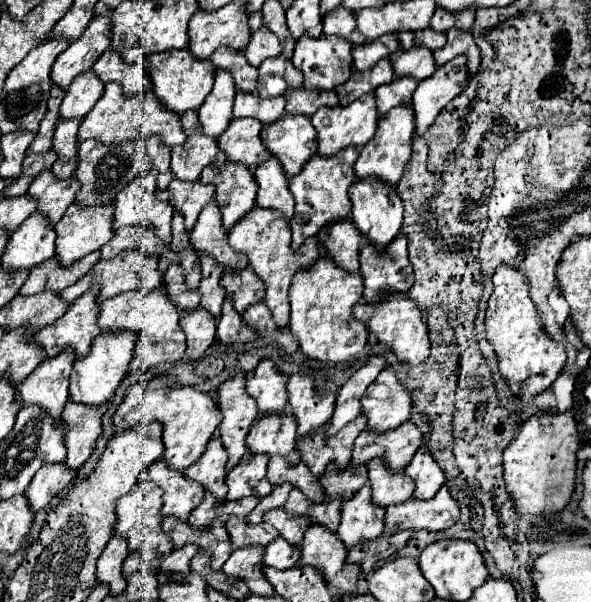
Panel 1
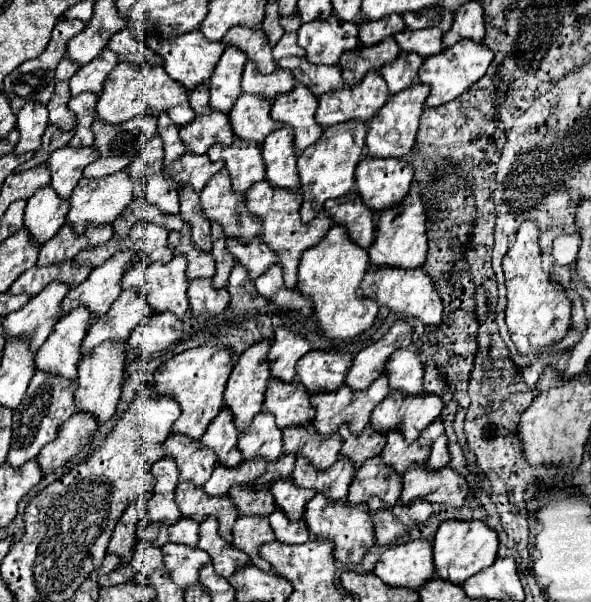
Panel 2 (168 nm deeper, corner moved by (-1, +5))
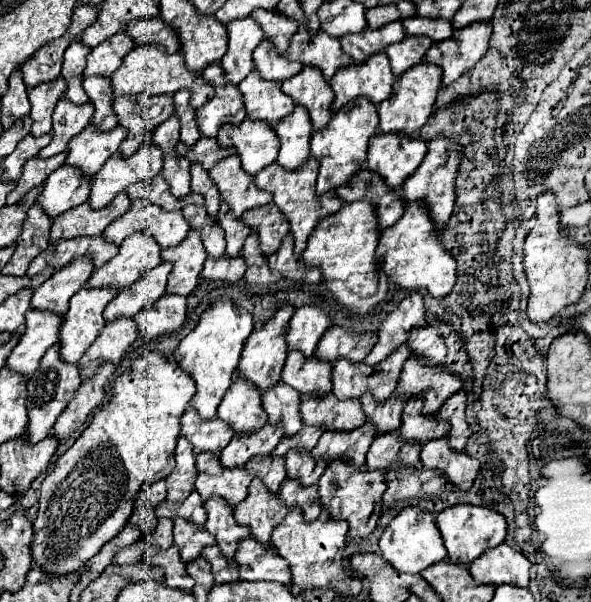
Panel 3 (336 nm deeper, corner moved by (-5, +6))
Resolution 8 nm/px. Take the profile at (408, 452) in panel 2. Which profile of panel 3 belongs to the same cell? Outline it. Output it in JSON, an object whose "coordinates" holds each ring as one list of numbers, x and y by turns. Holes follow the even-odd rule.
{"coordinates":[[420,397,408,401,402,411,400,439,406,443,424,445,428,439,440,439,448,433,448,425,440,425,434,417,424,417,420,413]]}

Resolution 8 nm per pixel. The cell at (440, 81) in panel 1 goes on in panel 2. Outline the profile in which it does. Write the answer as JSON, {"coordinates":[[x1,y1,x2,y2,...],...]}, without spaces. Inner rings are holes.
{"coordinates":[[460,40,456,42,456,46,450,46,440,54,434,54,432,58,426,58,418,70,420,82,432,86,430,96,426,98,426,106,440,106,460,96,464,90,468,90,468,86,472,86,478,78,484,76,492,58,494,54,492,50,488,50,488,46,484,46,484,42,472,42,472,40]]}

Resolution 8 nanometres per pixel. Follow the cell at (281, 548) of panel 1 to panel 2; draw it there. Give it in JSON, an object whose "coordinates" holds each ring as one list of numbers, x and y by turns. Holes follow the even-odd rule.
{"coordinates":[[276,508,268,518,270,518,270,524,274,528,274,534,276,534,278,542,304,544,306,540,310,540,310,534,308,534,304,518,292,522,280,508]]}

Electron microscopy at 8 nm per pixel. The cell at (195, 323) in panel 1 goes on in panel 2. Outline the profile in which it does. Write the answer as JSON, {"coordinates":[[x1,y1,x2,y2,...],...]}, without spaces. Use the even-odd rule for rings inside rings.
{"coordinates":[[210,278,192,280,190,288,188,288,188,298,190,298,190,308,192,308,194,316,220,314,230,302,228,290,226,288,214,288]]}

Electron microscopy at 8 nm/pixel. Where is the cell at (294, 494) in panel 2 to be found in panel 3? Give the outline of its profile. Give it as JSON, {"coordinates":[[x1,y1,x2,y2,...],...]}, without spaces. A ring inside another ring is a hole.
{"coordinates":[[296,449,288,451,284,459,286,459,286,477,296,479,302,487,316,485,326,469,326,465,320,465,320,461,312,461,308,453,300,453]]}

